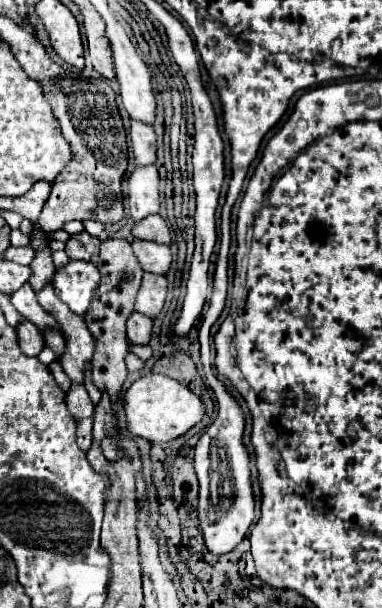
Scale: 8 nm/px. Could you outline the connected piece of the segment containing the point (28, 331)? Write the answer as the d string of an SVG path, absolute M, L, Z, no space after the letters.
M23 320L17 326L17 336L19 336L19 344L21 344L21 352L25 356L37 356L41 352L41 348L45 346L43 334L37 326L33 326L29 320Z

